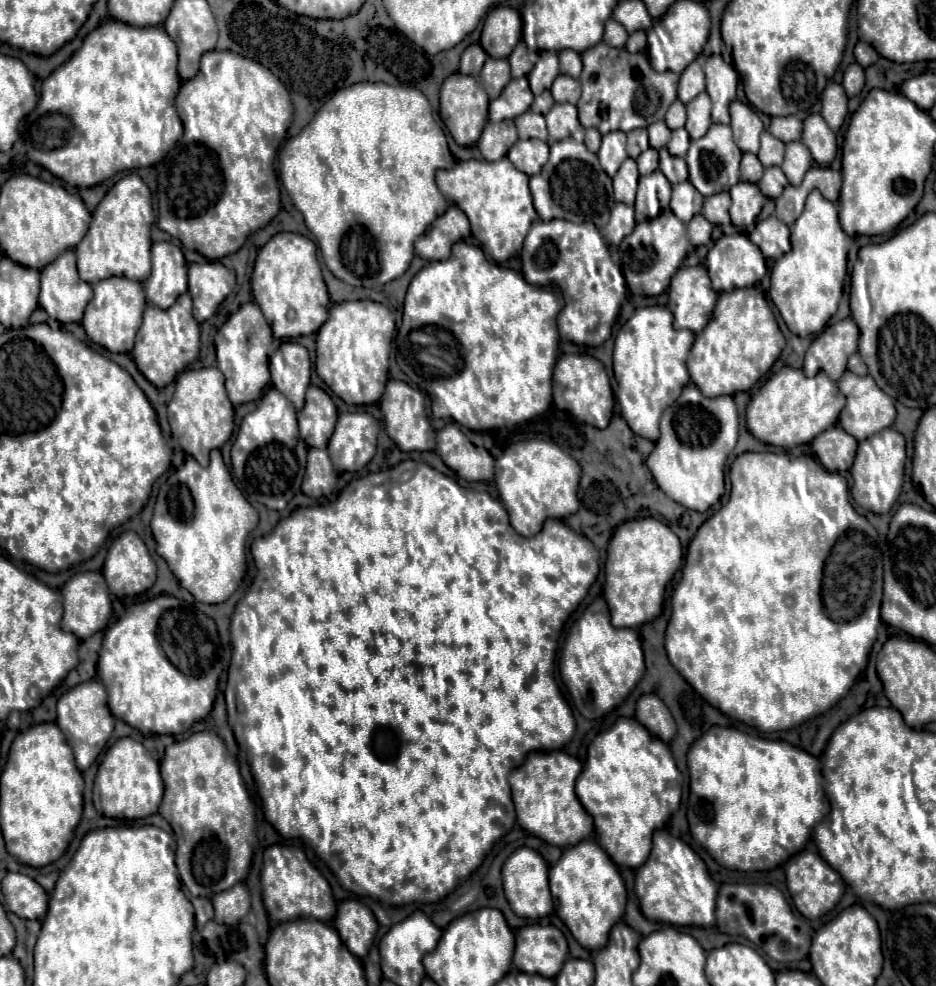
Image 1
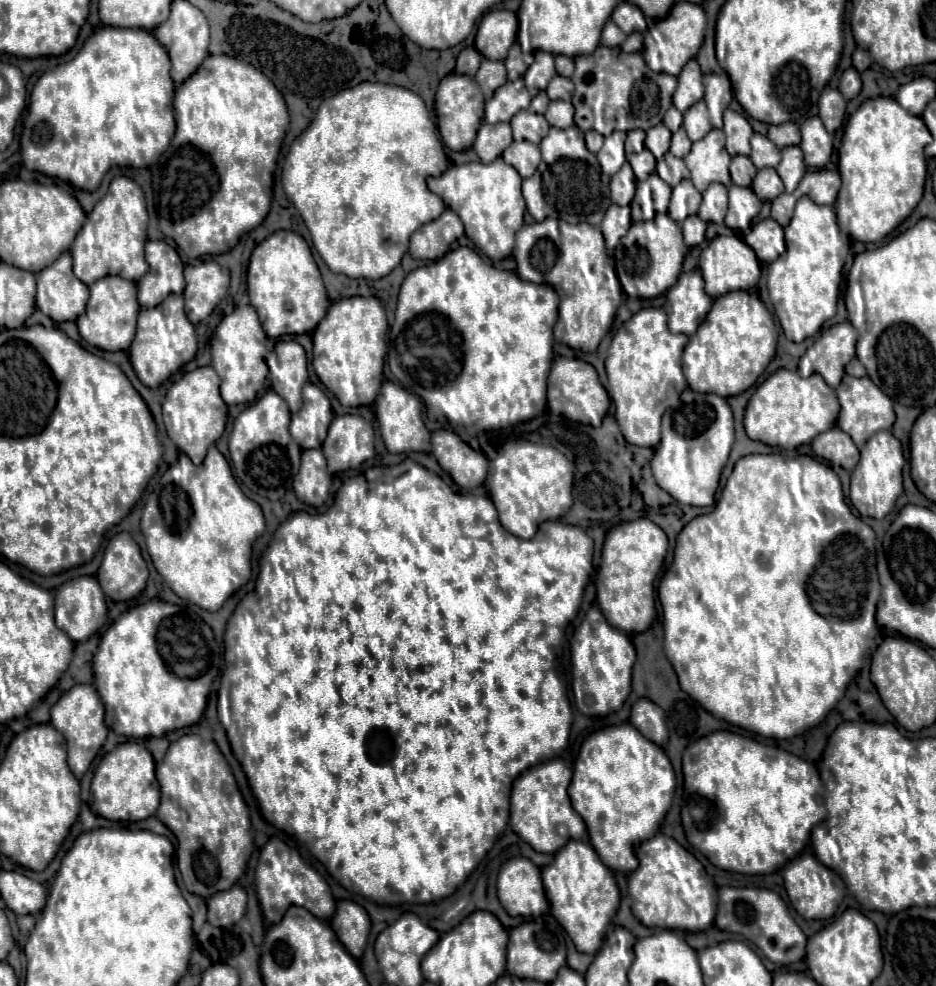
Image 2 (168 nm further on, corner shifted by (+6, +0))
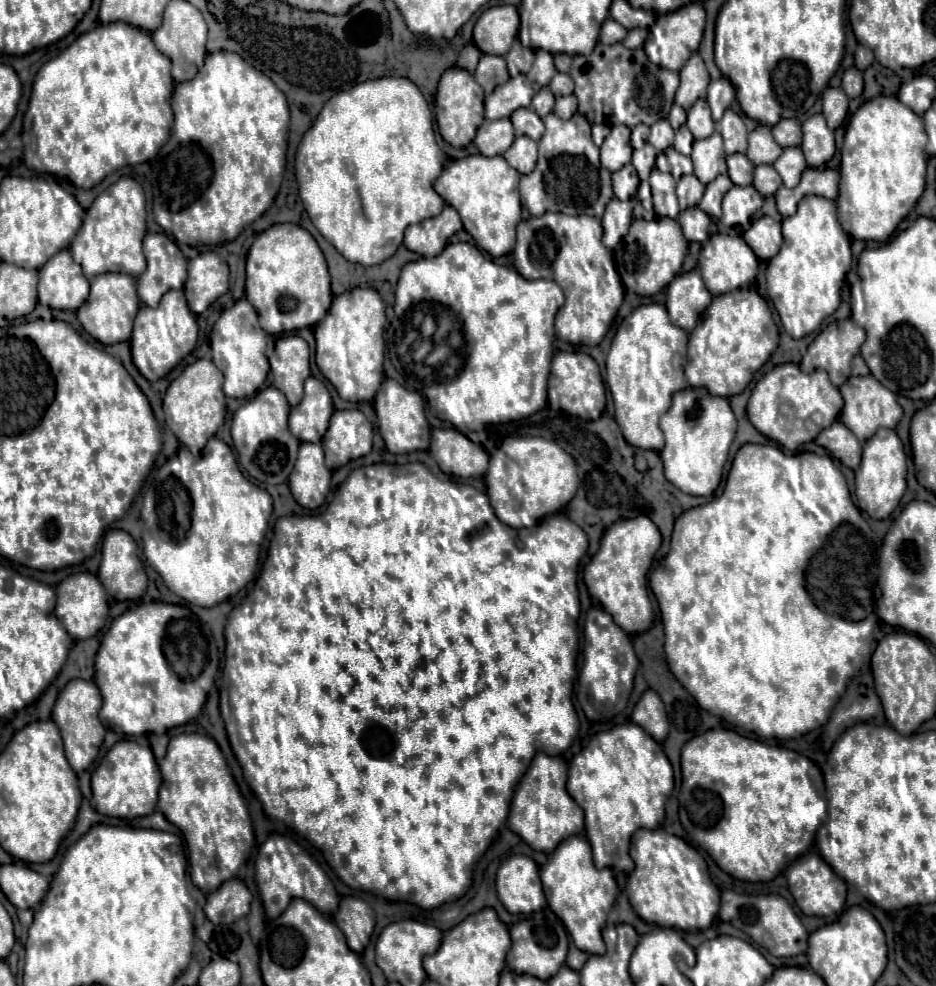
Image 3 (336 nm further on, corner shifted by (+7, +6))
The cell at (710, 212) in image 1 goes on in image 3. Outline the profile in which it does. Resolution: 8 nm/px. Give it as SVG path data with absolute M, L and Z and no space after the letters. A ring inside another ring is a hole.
M727 175L715 177L711 183L707 183L707 189L703 199L699 201L699 207L711 217L721 217L721 201L723 201L723 195L731 189L731 185L733 183Z

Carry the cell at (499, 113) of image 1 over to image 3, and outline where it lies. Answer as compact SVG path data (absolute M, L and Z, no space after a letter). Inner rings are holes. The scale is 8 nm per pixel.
M523 75L511 77L503 85L499 85L491 95L485 97L485 117L501 119L509 117L519 107L529 107L533 97L533 87Z

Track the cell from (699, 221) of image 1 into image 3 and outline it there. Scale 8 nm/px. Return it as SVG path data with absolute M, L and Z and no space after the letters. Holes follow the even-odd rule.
M689 207L685 211L679 213L677 217L683 235L687 241L697 241L697 243L705 243L709 239L709 215L701 213L699 207Z

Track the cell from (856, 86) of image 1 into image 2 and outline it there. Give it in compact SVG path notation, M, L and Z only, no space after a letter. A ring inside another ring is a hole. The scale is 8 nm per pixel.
M850 67L850 69L846 69L846 71L842 73L842 77L840 77L840 87L838 87L838 89L842 91L842 95L844 95L846 99L854 99L854 97L860 93L862 81L860 81L860 75L858 75L858 71L856 71L854 67Z

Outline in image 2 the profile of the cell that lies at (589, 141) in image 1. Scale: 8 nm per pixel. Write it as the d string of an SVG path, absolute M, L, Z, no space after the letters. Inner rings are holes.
M588 131L588 133L586 133L586 147L588 147L592 153L598 153L598 151L600 151L602 141L604 141L604 137L602 137L600 133L596 133L596 131Z

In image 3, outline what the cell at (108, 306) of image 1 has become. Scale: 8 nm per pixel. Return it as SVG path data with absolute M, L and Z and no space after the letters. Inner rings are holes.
M103 273L93 277L91 293L85 305L77 311L77 319L91 337L101 341L103 345L113 345L119 341L129 341L137 309L139 309L139 297L135 291L135 279L125 273Z

